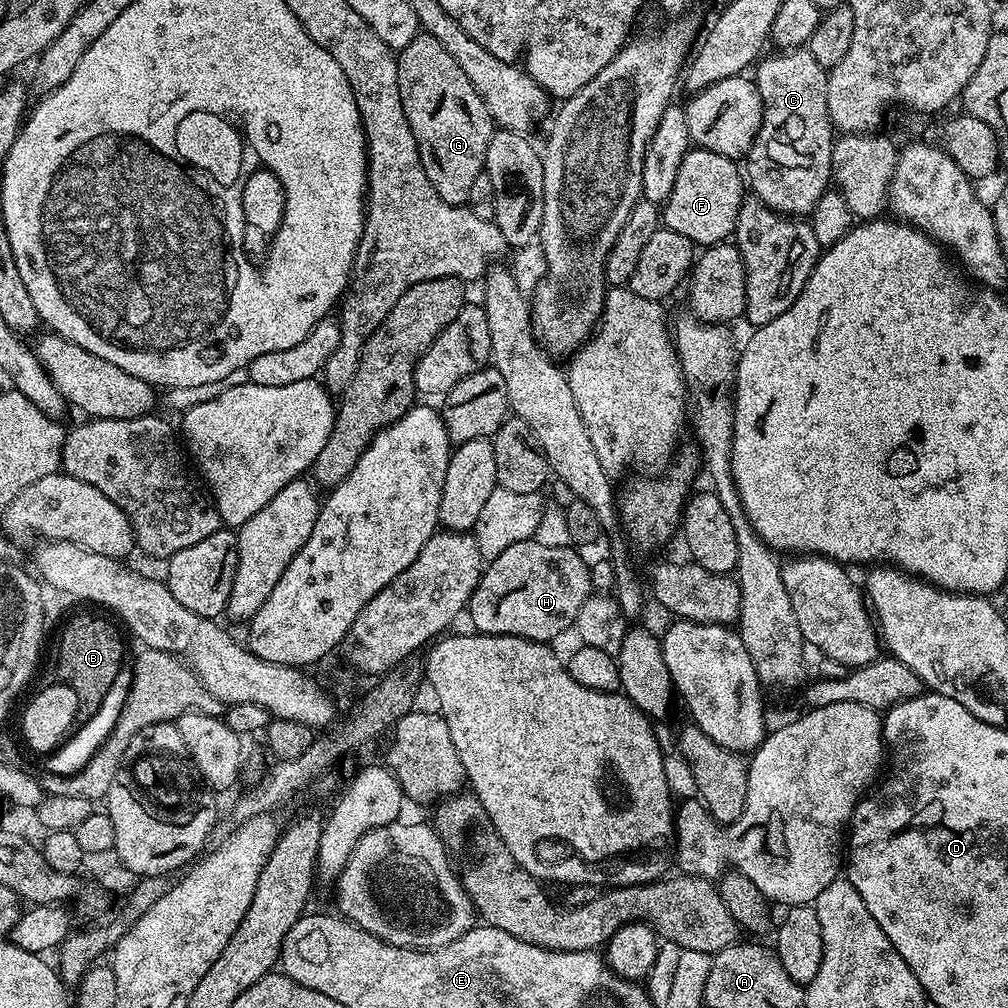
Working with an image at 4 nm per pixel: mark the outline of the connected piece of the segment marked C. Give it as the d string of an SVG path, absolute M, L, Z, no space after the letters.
M807 47L780 50L775 54L777 56L765 55L754 68L756 89L764 103L764 113L762 126L746 157L748 163L746 180L755 199L770 205L778 212L804 218L812 213L818 198L822 198L822 194L829 191L830 181L834 176L832 170L834 129L826 110L828 72L818 62L818 58L814 58L814 54L808 52Z

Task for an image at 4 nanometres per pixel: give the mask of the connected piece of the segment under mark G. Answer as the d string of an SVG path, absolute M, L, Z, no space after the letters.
M426 31L417 32L406 47L399 49L396 65L398 94L402 94L402 110L406 110L406 122L410 122L410 130L414 130L418 154L422 158L422 170L426 170L426 178L430 178L430 186L438 190L438 198L442 198L442 202L467 205L470 185L474 178L478 178L478 174L484 171L486 146L494 131L492 116L486 102L482 102L482 94L474 90L474 82L466 78L462 66L454 62L454 58L442 47L442 42L438 42L438 38Z

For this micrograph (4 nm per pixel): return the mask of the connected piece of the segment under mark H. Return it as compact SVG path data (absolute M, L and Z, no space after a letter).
M535 539L506 546L506 550L481 571L478 586L468 599L466 616L472 619L476 627L473 629L486 636L521 636L527 640L549 642L562 630L573 627L582 602L594 592L589 561L584 561L575 551L579 552L572 546L542 546Z

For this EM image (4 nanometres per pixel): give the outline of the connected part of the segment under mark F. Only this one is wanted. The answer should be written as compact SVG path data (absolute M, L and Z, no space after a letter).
M692 146L682 158L674 188L662 205L662 224L682 234L694 246L722 244L735 233L738 210L745 198L746 180L737 161Z

